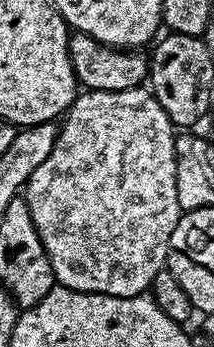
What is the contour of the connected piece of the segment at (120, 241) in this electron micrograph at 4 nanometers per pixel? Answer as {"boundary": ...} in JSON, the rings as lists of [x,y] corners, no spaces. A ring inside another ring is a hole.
{"boundary":[[[138,88],[135,90],[85,90],[78,93],[73,100],[73,105],[67,111],[64,122],[60,127],[57,143],[51,148],[51,156],[47,156],[47,160],[31,173],[23,187],[23,197],[30,210],[31,220],[34,221],[39,240],[50,258],[56,281],[69,290],[78,290],[84,294],[106,294],[112,298],[133,298],[136,294],[146,293],[152,287],[159,271],[166,269],[169,261],[171,232],[175,232],[175,224],[181,219],[183,213],[179,208],[179,192],[175,192],[177,143],[173,121],[167,116],[167,112],[163,112],[163,108],[148,89]]]}

